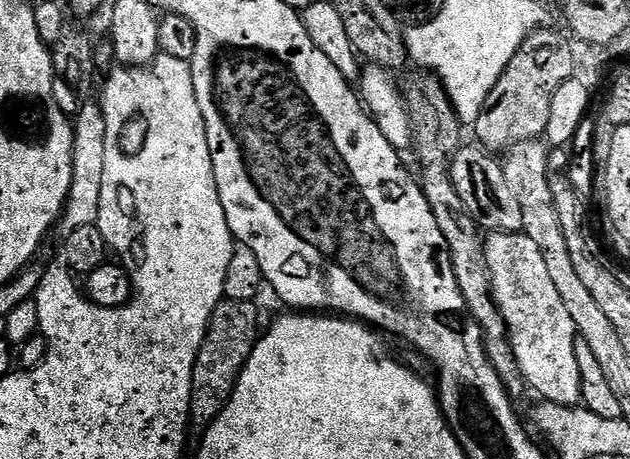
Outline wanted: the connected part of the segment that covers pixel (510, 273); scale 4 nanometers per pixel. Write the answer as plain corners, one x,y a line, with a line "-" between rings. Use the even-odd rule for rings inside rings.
491,233
484,242
486,270
490,273
490,295
500,308
504,320
508,324
510,343
521,374
527,385
536,390
543,401
575,407
582,396
579,365
576,361
576,331
572,324
572,316
568,316
568,308
564,308
564,300
560,300
560,292
552,284
548,267
544,265
544,256
540,256
540,248
526,234

